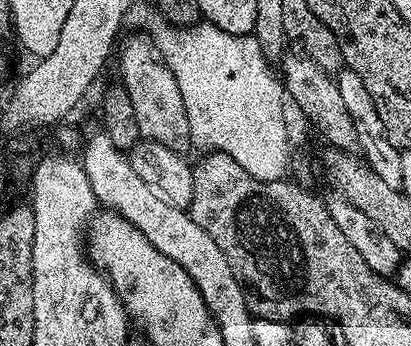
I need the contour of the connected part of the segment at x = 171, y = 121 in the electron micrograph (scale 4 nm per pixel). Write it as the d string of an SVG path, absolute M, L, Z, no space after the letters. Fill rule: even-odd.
M143 35L132 36L119 49L120 76L122 86L130 94L130 102L134 105L134 115L138 122L141 137L146 140L160 142L169 150L181 154L187 153L187 148L193 147L190 134L190 118L186 118L186 106L182 102L182 92L174 74L165 67L158 53L152 46L151 39Z

